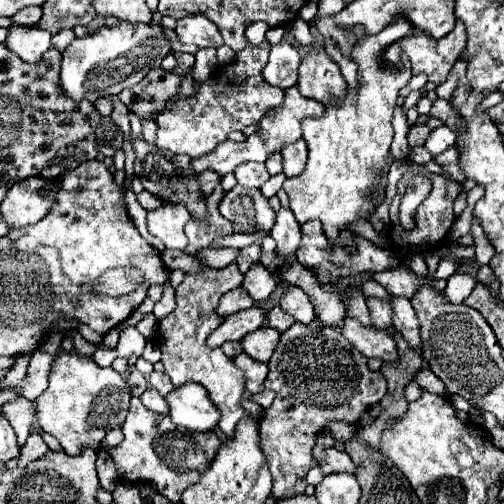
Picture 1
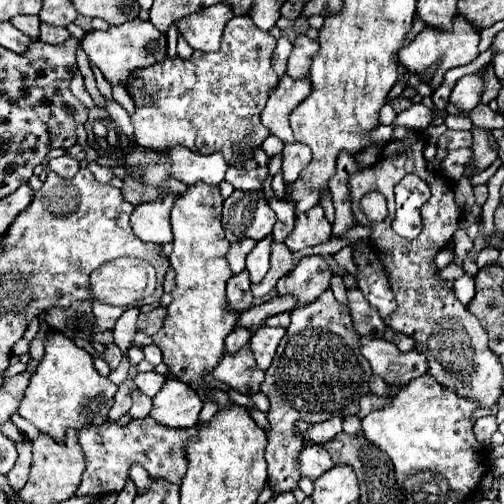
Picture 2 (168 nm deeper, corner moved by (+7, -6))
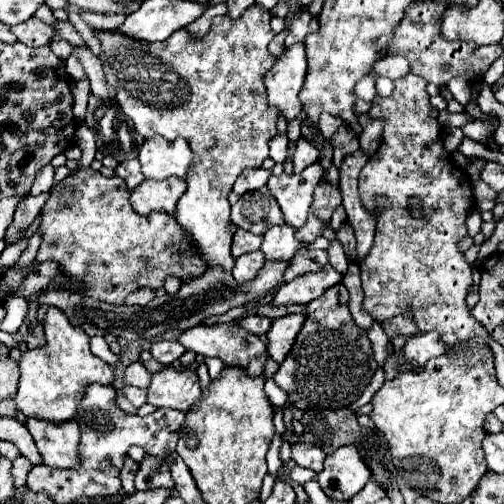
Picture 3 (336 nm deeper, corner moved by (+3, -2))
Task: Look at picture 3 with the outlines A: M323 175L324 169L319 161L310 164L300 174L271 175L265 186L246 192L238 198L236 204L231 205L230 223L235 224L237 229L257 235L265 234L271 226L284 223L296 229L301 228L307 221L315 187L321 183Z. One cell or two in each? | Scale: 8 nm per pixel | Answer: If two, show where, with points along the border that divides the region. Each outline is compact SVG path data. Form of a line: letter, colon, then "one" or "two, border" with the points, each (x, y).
A: two, border (267, 185), (267, 189), (274, 198), (285, 222)

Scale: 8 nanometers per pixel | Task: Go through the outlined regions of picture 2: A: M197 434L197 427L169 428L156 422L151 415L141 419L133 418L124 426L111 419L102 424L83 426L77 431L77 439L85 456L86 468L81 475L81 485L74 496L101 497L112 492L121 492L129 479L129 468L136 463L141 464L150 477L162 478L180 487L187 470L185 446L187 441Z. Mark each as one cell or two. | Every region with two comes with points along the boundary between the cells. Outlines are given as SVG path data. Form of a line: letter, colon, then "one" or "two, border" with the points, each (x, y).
A: one

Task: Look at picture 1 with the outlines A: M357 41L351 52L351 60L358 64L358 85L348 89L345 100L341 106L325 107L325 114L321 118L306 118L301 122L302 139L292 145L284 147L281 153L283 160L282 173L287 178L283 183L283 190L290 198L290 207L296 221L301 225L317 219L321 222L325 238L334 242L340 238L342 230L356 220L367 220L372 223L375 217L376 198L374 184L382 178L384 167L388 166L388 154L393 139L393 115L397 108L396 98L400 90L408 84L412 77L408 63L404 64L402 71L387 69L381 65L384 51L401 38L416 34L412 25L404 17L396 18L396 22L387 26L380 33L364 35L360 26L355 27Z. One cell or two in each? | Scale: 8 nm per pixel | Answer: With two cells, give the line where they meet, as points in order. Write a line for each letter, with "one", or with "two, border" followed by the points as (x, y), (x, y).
A: two, border (302, 138), (307, 150), (305, 167), (298, 176), (287, 179)

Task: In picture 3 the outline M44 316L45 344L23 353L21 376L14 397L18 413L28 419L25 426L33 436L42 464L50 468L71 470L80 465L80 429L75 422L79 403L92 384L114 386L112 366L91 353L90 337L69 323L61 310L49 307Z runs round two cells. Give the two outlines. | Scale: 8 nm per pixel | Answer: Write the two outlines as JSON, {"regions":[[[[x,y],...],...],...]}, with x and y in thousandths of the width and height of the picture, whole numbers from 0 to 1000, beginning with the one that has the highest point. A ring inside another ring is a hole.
{"regions":[[[[97,609],[87,627],[89,683],[83,688],[56,692],[46,700],[38,728],[42,746],[34,782],[28,788],[36,819],[87,833],[103,841],[121,841],[147,833],[157,800],[183,762],[226,766],[222,726],[181,700],[179,669],[137,641],[121,615]]],[[[60,827],[48,841],[65,865],[83,921],[121,933],[159,923],[159,851],[149,833],[103,841]]]]}

